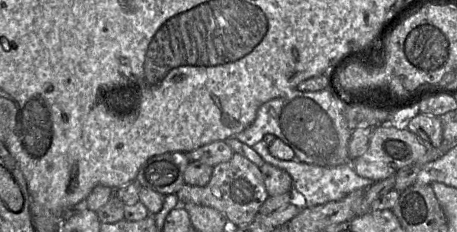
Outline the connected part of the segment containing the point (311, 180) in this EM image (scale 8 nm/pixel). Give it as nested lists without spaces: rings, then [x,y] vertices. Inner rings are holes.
[[[264,141],[256,143],[252,148],[263,158],[266,163],[285,170],[293,180],[293,189],[301,193],[305,198],[305,205],[313,207],[331,201],[339,201],[348,194],[365,189],[374,182],[371,179],[359,176],[351,165],[351,161],[336,167],[323,167],[311,165],[299,160],[281,160],[272,156],[268,150],[268,145]]]

